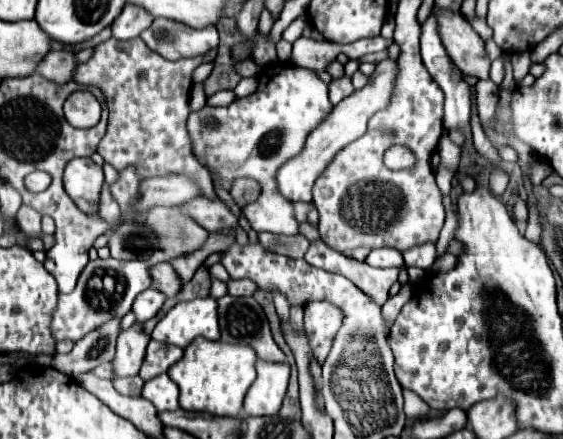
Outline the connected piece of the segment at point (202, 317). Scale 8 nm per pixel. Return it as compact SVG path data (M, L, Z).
M211 297L179 301L155 325L151 337L155 341L171 343L181 349L187 347L195 337L217 341L219 339L217 301Z

